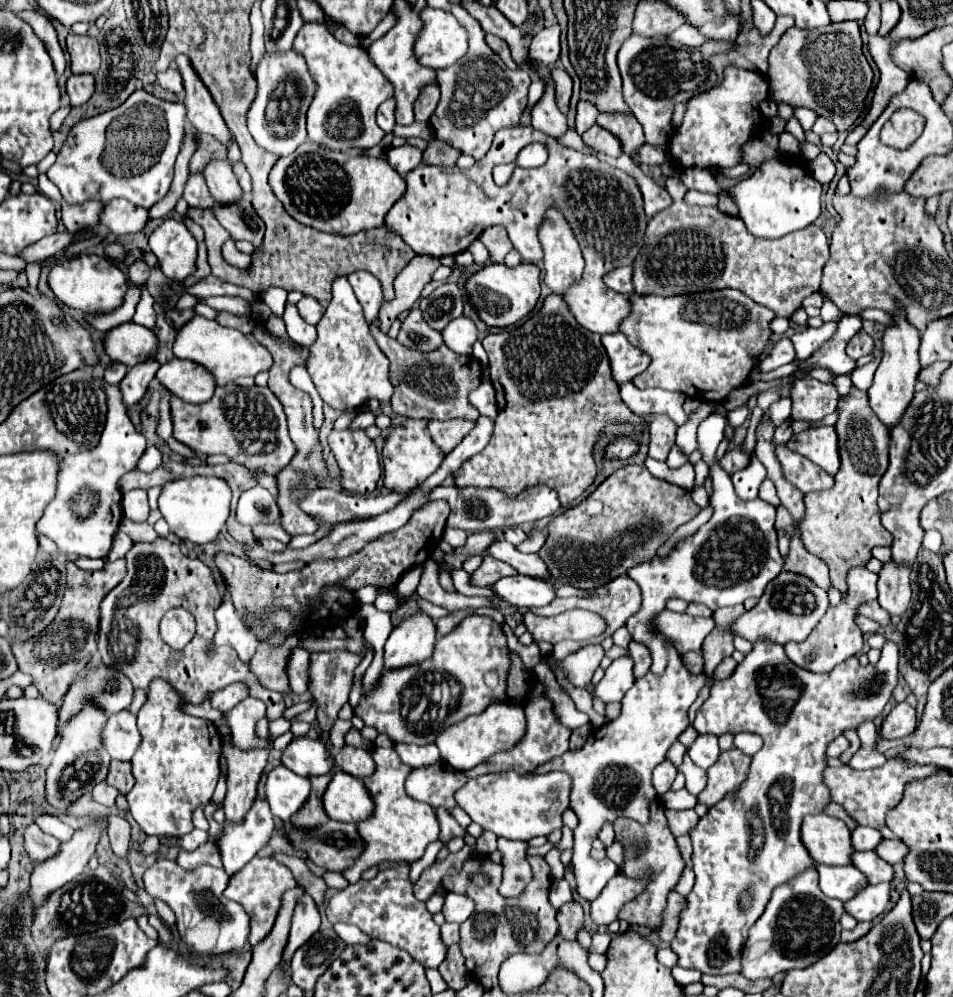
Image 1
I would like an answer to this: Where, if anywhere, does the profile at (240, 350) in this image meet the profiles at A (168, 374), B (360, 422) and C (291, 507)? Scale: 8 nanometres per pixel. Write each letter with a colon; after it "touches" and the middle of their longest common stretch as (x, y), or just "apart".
A: touches (201, 365)
B: apart
C: touches (266, 350)

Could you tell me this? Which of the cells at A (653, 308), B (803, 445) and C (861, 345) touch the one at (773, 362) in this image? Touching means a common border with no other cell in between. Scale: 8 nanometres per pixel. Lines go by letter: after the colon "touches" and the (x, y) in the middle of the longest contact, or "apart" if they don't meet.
A: touches (765, 350)
B: apart
C: apart

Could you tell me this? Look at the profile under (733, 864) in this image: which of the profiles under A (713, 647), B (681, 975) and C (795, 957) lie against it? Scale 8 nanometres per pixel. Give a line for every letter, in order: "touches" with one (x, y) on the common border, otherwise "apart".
A: touches (733, 643)
B: touches (690, 968)
C: touches (765, 910)

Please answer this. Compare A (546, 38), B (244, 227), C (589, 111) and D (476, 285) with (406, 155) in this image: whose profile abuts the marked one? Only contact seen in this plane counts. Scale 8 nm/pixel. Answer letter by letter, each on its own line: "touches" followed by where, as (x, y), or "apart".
A: apart
B: apart
C: apart
D: apart

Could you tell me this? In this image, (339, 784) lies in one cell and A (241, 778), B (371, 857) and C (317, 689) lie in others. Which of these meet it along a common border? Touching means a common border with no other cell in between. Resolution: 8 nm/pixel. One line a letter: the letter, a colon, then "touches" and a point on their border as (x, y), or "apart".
A: apart
B: touches (372, 801)
C: apart

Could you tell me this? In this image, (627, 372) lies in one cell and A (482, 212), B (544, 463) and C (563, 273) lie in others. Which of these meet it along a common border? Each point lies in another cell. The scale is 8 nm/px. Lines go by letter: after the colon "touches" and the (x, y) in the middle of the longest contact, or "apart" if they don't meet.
A: touches (608, 332)
B: touches (609, 361)
C: apart

